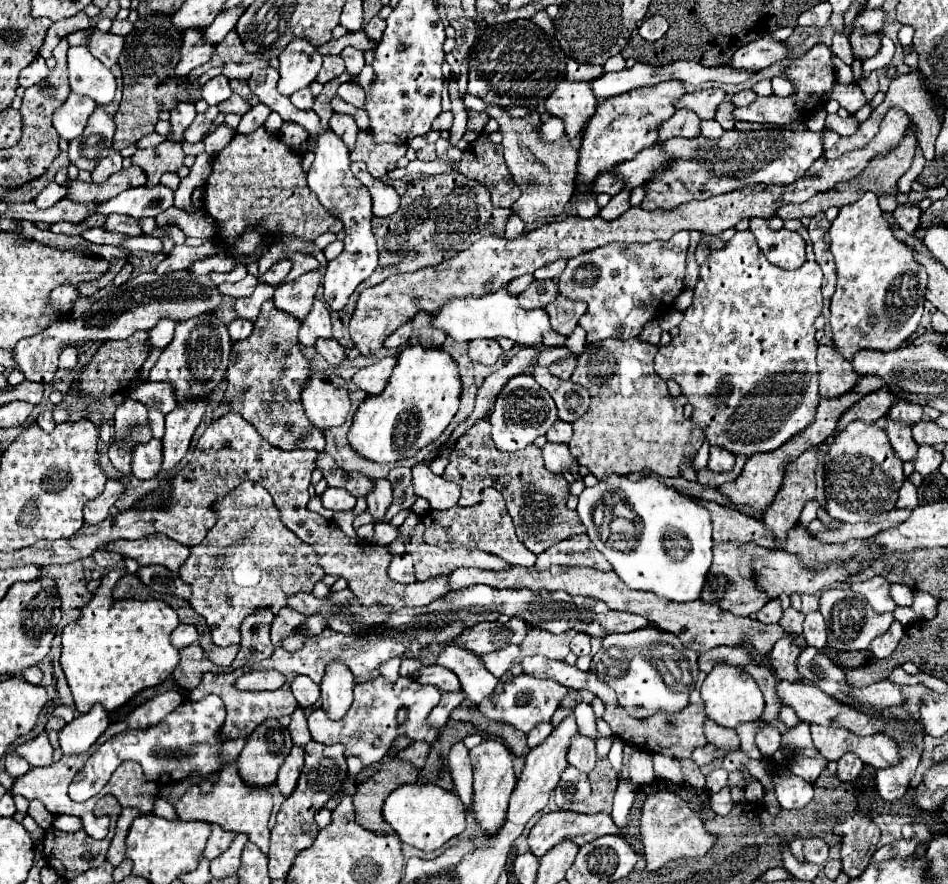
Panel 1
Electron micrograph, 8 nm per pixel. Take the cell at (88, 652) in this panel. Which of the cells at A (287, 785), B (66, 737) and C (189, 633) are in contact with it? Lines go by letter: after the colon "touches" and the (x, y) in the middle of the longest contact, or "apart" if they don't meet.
A: apart
B: touches (100, 705)
C: touches (170, 637)

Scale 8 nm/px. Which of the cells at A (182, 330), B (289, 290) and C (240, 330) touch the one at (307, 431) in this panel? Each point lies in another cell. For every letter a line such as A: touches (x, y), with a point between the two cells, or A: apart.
A: touches (228, 360)
B: touches (285, 311)
C: touches (248, 336)

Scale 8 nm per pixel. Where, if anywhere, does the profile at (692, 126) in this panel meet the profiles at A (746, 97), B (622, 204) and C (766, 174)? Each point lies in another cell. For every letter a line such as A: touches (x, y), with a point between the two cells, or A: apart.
A: apart
B: apart
C: touches (680, 136)

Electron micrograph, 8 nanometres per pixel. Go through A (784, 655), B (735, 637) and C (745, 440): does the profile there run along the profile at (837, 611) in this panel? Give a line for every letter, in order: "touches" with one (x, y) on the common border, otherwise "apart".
A: apart
B: apart
C: apart

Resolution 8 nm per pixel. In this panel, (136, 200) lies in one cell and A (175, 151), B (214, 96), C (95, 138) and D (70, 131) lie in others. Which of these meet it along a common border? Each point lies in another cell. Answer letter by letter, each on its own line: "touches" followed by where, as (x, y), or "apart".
A: touches (152, 186)
B: apart
C: apart
D: apart

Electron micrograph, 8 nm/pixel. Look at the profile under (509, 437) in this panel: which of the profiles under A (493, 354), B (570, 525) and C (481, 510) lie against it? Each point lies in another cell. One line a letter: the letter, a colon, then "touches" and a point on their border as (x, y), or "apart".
A: apart
B: touches (495, 444)
C: apart

